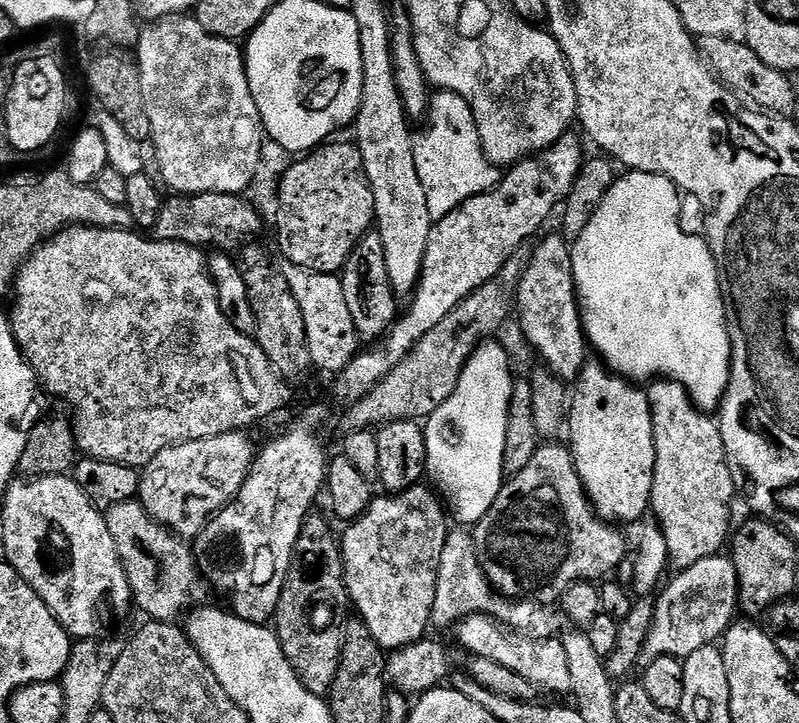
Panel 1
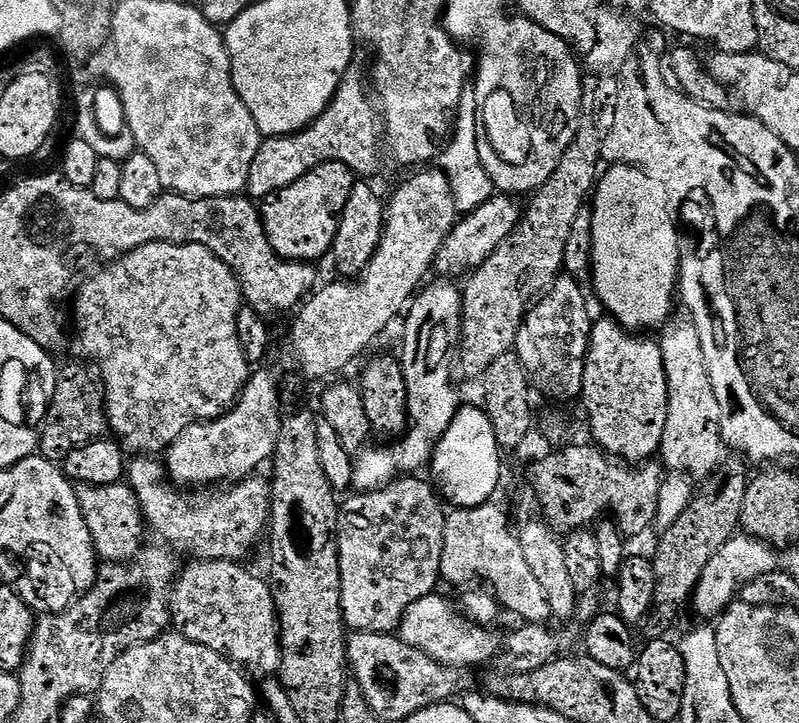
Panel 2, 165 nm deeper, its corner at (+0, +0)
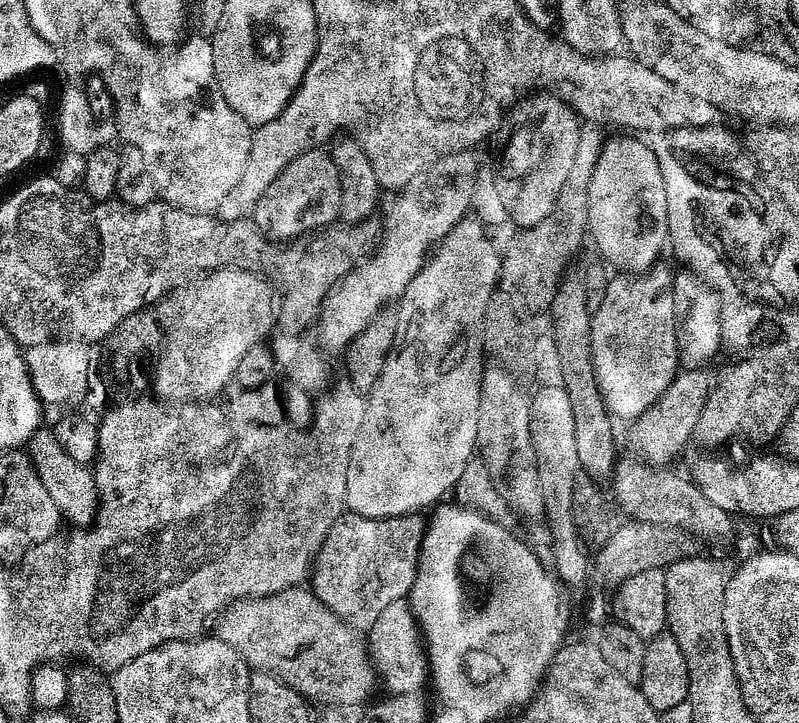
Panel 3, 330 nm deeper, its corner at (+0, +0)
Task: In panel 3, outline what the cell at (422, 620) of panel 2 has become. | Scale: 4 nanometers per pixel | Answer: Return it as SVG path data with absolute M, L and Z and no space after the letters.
M405 601L394 603L378 618L368 630L366 644L369 657L391 695L412 694L425 689L424 684L427 685L430 678L430 661L423 641L423 632Z

